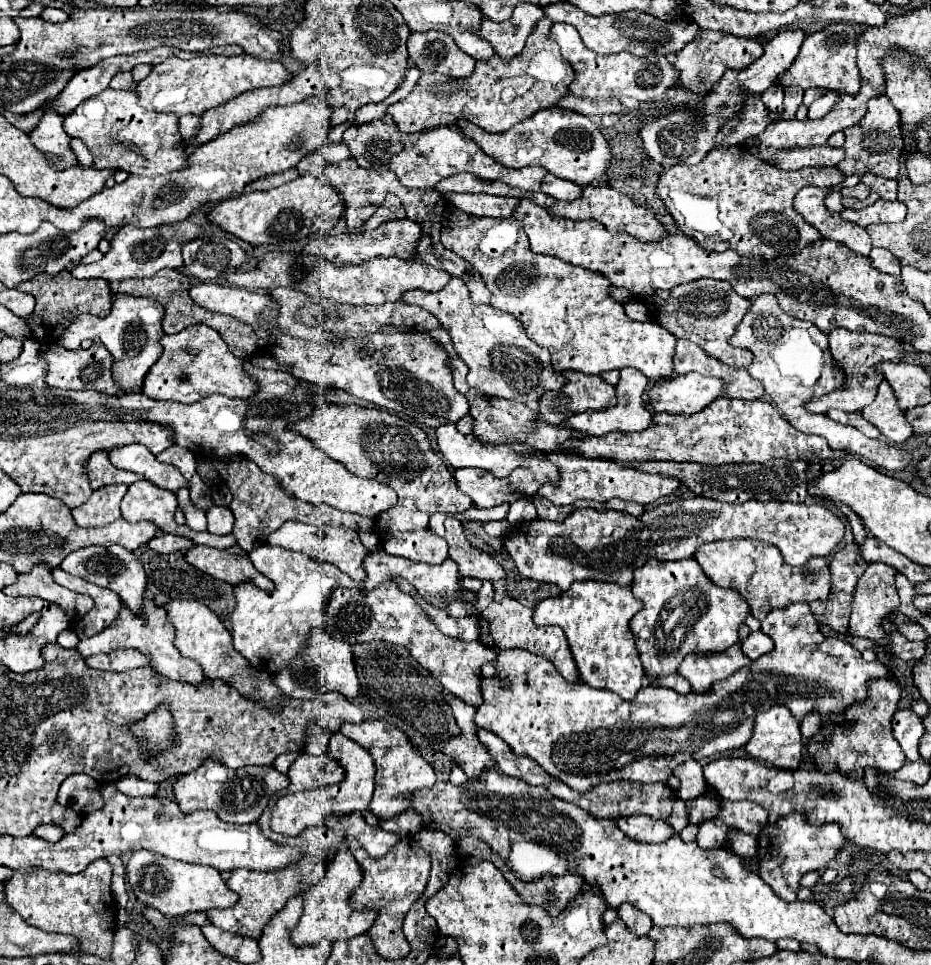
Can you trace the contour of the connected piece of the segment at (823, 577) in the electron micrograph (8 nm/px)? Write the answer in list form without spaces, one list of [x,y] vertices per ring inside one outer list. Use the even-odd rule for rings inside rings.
[[[741,538],[702,544],[694,558],[716,586],[742,594],[742,598],[750,602],[752,616],[758,620],[764,620],[768,610],[790,606],[794,602],[812,604],[814,600],[826,600],[830,590],[830,570],[826,558],[810,558],[804,566],[794,568],[782,560],[776,546],[762,540]]]

